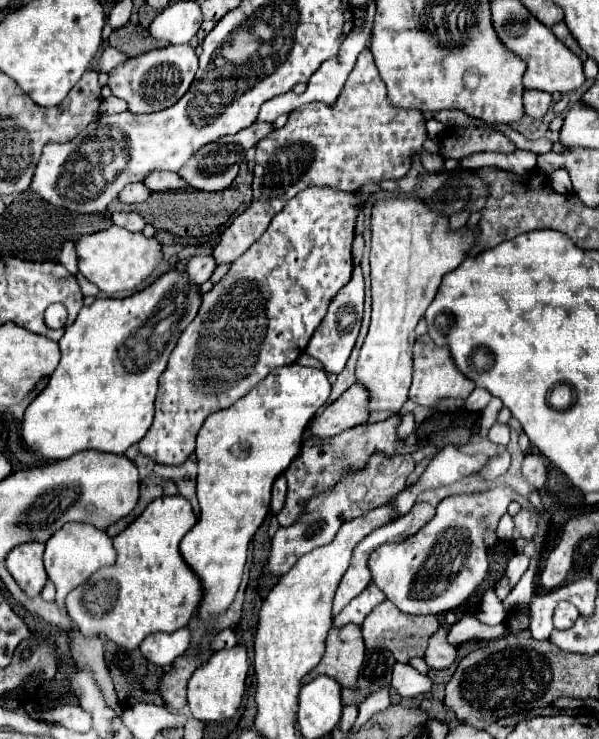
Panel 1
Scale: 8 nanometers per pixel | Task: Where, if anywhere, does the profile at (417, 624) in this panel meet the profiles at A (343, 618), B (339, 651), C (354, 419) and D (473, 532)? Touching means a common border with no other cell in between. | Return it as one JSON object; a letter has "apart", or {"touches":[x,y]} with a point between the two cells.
{"A":{"touches":[371,611]},"B":{"touches":[363,638]},"C":"apart","D":{"touches":[408,613]}}

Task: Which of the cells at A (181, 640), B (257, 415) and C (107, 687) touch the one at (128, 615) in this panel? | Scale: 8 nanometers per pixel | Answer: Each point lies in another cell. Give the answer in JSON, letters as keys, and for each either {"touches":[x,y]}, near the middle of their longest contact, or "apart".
{"A":{"touches":[160,631]},"B":{"touches":[190,567]},"C":{"touches":[87,636]}}

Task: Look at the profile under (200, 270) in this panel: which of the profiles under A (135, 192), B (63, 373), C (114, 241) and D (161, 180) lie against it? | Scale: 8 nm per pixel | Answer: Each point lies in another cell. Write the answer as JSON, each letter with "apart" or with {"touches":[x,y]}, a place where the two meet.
{"A":"apart","B":{"touches":[189,280]},"C":"apart","D":"apart"}

